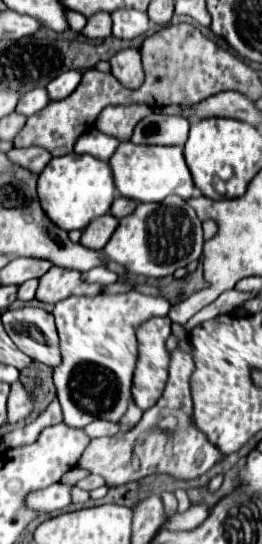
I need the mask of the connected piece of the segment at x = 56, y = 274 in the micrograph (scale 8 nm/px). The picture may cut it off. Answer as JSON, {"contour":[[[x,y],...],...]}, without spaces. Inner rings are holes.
{"contour":[[[54,266],[40,278],[40,286],[36,292],[36,300],[44,304],[56,304],[66,296],[96,296],[102,294],[102,284],[86,284],[80,278],[78,270],[68,270]]]}

